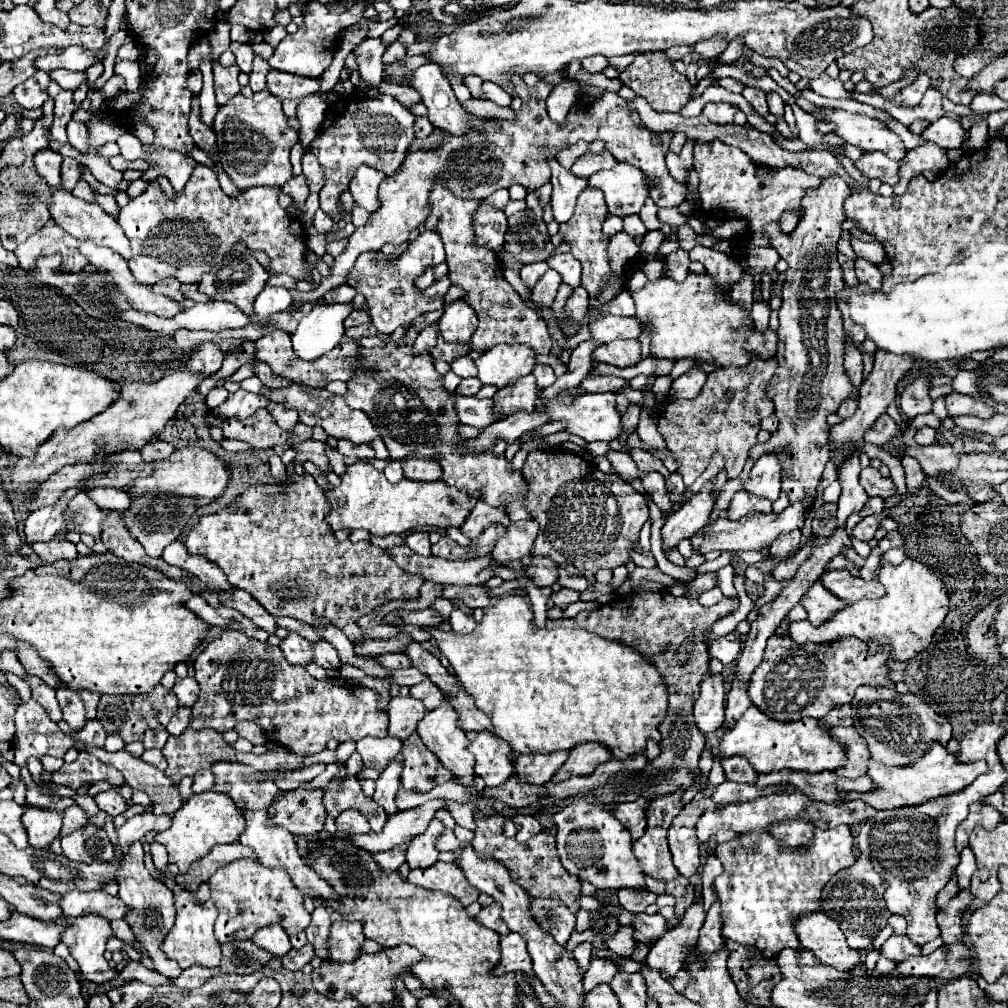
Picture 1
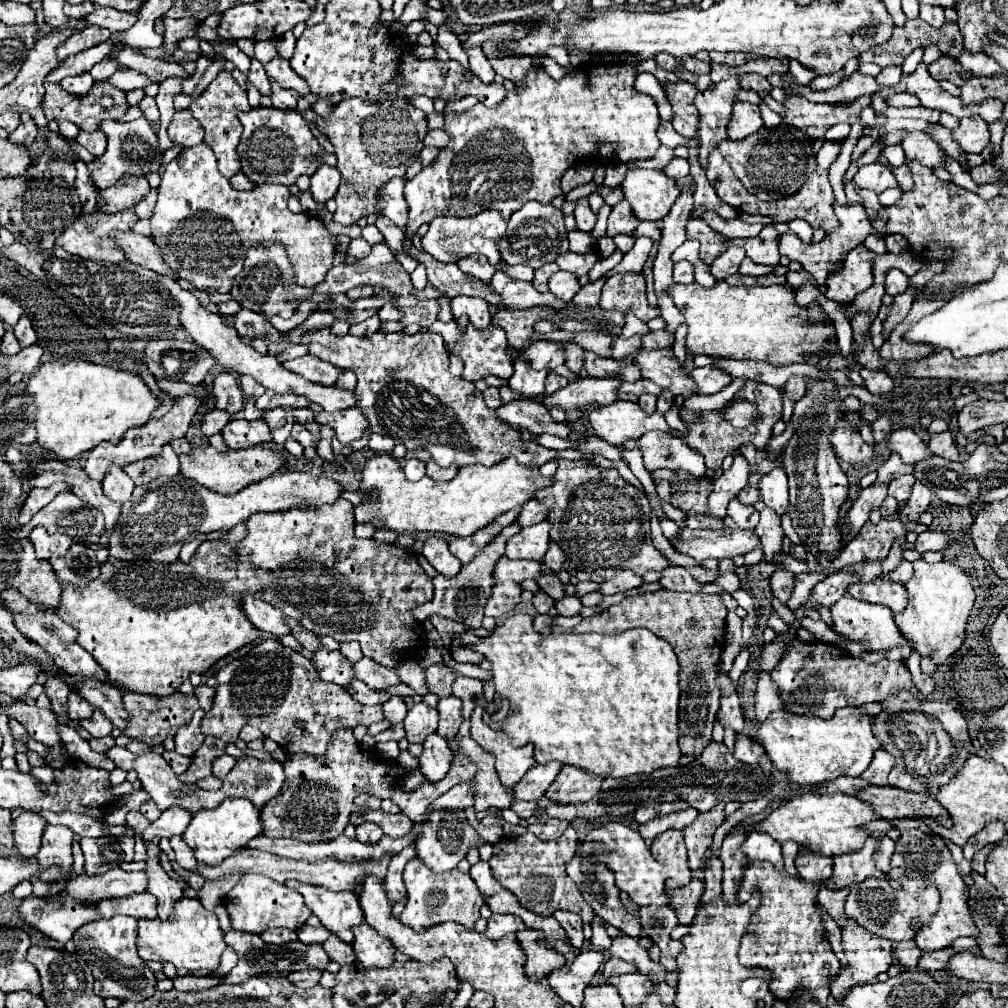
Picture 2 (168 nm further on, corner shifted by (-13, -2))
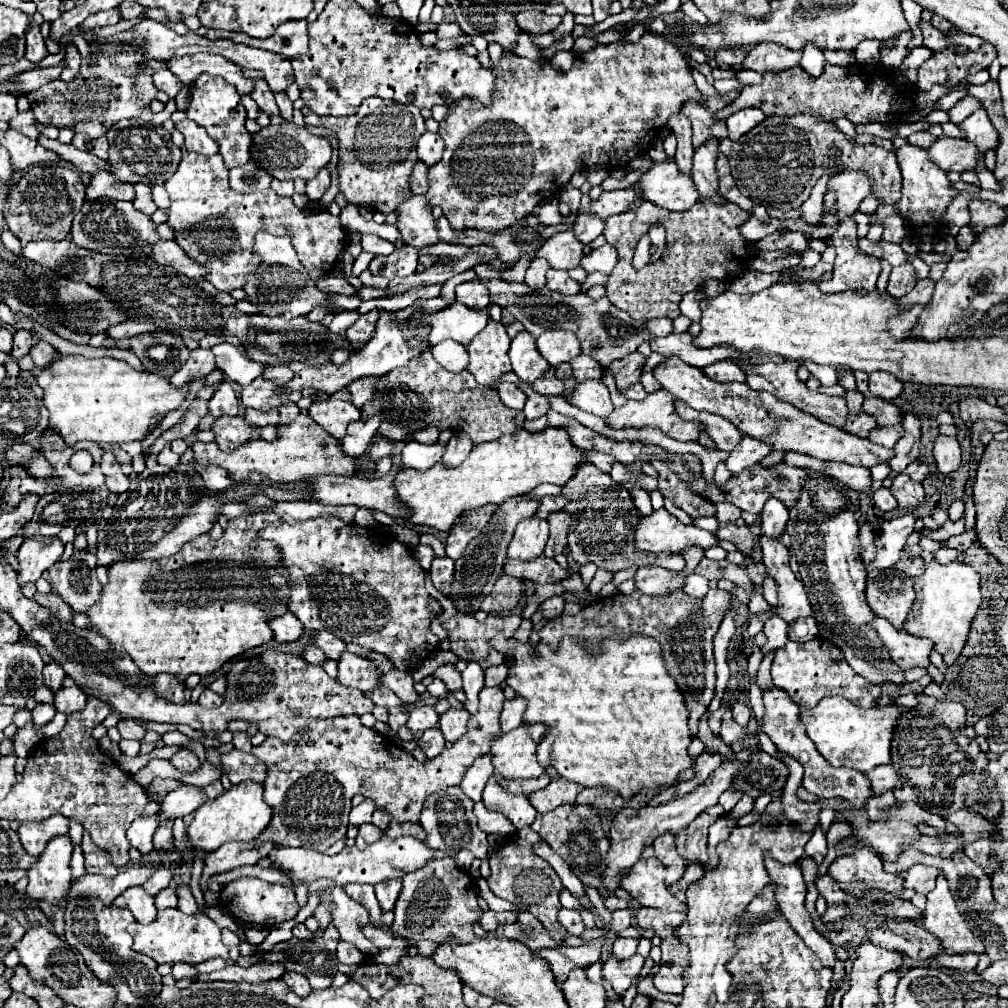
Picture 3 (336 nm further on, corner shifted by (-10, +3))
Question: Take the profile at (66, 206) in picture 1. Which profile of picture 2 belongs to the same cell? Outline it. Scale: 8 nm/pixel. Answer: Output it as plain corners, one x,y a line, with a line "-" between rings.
116,231
114,233
114,241
122,247
122,251
128,255
128,259
132,263
142,265
146,269
152,269
152,271
156,271
160,275
178,279
178,275
174,275
174,271
162,259
162,253
158,251
158,245
150,237
144,237
144,235
132,233
132,231
130,233

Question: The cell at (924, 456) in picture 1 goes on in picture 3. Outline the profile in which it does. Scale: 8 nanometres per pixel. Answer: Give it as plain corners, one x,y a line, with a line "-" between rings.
895,424
895,426
885,426
885,428
871,430
869,440
875,442
875,444
879,444
879,446
891,448
901,436
903,436
903,426
901,424

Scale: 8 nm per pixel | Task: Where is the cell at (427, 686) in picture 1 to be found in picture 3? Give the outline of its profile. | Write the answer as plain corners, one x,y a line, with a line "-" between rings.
449,708
447,712
443,712
439,720
439,730
443,732
445,740
449,742
459,740
467,730
467,718
469,718
467,708

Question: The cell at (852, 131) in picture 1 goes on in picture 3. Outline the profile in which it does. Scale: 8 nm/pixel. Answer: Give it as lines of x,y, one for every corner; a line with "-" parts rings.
941,136
927,148
927,154
929,154
929,160
937,164
941,170
963,172
963,170
975,168
979,150
975,150
975,146
971,146
971,142
963,138

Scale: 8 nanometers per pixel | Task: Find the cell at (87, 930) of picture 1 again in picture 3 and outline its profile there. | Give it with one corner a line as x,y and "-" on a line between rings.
75,898
75,902
71,902
71,906
65,910
65,940
71,948
83,954
85,964
99,978
99,982
115,986
117,1002
141,1006
161,992
161,974
149,956
131,948
127,926
133,920
135,918
129,910
101,906
101,902
95,898

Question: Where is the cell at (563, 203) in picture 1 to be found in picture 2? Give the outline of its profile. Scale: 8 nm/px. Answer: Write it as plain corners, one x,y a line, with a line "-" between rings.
582,197
576,201
576,209
574,209
574,217
576,217
576,227
584,233
590,233
596,225
596,213
590,209
588,199

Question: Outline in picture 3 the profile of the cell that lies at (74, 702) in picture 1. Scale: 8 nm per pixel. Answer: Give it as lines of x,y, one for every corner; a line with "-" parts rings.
71,678
63,680
63,688
59,690
59,694
55,694
55,708
57,712
77,712
83,710
87,702
87,696
83,694
83,690
79,690
79,686
75,686
75,682
71,682

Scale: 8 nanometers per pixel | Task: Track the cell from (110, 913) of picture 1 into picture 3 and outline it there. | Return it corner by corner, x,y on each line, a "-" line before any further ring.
141,886
127,888
127,892
123,892
121,896
117,896
113,900
113,906
117,906
117,908
129,908
133,912
135,920
141,922
141,924
149,924
157,916
157,908
153,904
153,896
149,896
147,892
143,892

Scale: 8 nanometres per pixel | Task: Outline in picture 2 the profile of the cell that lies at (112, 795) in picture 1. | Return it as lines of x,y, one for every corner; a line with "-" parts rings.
130,811
130,813
128,813
128,825
130,825
134,831
138,831
136,835
142,837
142,831
150,825
150,821
148,821
140,811

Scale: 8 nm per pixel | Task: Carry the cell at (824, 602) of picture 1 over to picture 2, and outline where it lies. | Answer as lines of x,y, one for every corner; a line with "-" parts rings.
844,595
834,607
832,607
832,617
834,617
834,629
842,633
844,637
852,641
866,641
870,651
888,651
894,647
910,645
904,635
900,635
892,611
882,605
872,605
872,603
862,603
850,595

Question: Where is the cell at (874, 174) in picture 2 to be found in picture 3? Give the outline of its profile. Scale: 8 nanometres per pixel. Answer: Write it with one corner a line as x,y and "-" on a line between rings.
849,170
833,176
829,188
837,194
837,216
845,218
855,214
863,198
873,192
873,180
863,170

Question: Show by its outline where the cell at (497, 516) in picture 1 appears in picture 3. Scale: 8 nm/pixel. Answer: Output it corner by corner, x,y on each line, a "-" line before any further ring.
563,495
545,496
541,499
539,510
537,510
537,518
547,518
549,514
561,510
569,500

